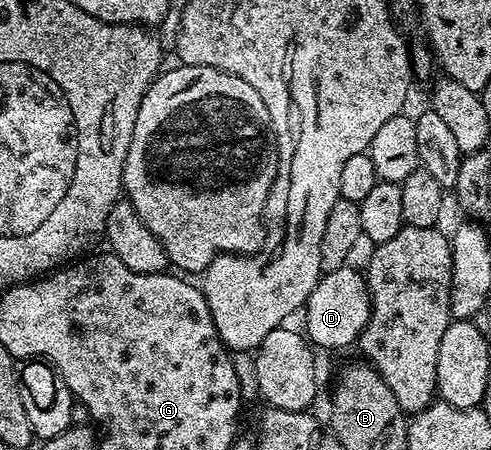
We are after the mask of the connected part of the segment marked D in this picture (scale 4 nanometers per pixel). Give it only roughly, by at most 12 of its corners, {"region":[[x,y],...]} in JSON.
{"region":[[325,272],[306,299],[315,348],[351,346],[370,316],[365,274]]}

